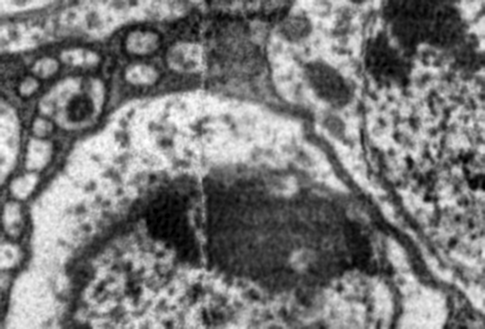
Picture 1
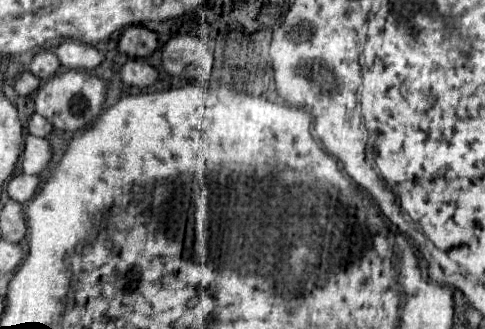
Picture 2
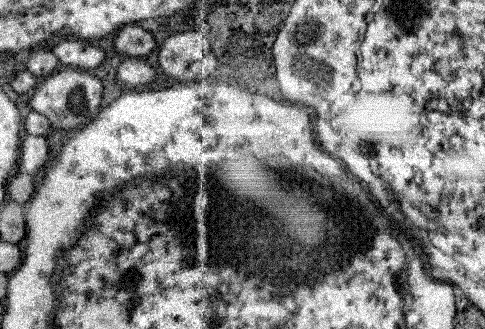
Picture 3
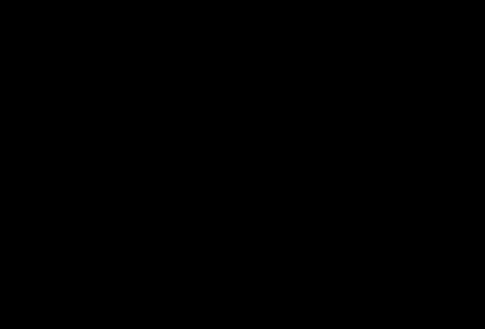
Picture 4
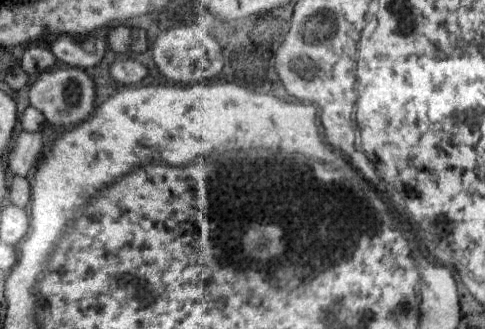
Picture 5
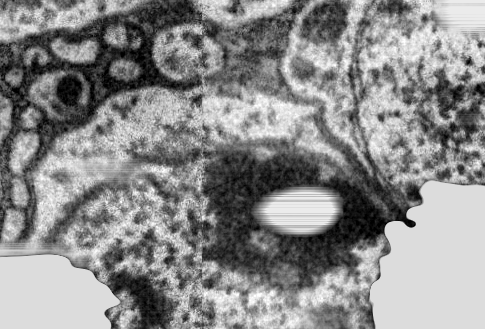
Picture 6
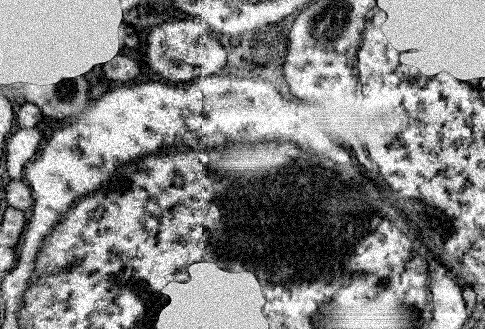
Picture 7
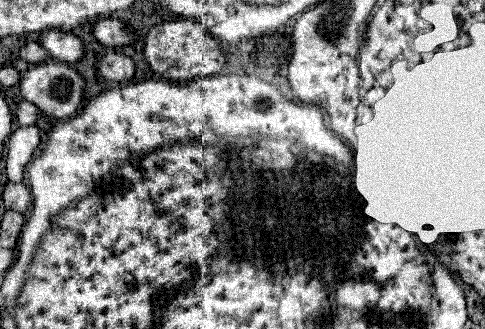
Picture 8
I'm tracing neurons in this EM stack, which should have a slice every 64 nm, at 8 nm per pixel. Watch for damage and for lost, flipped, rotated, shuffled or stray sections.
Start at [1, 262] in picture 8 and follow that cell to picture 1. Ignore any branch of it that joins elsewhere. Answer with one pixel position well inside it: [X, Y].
[6, 255]

